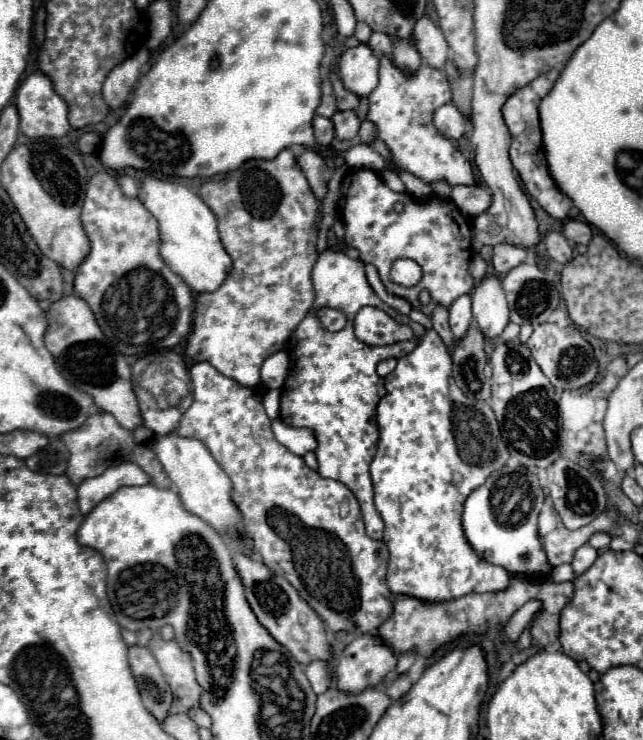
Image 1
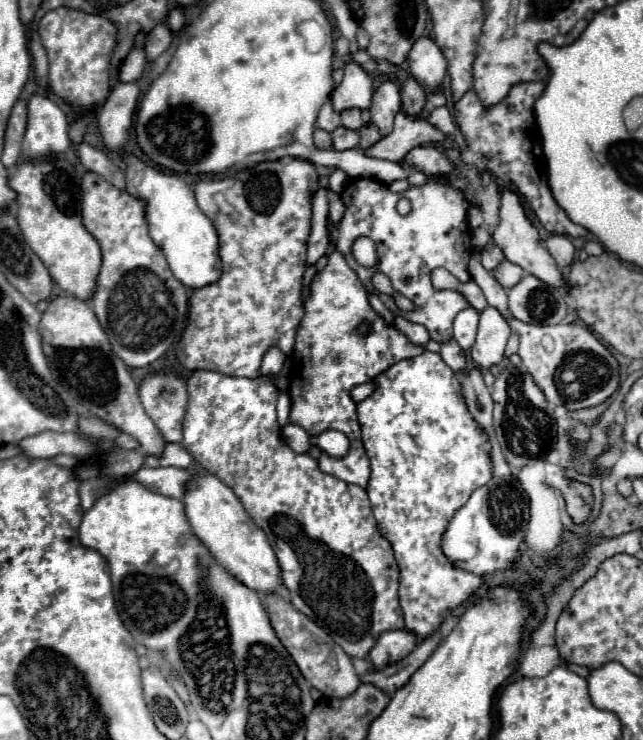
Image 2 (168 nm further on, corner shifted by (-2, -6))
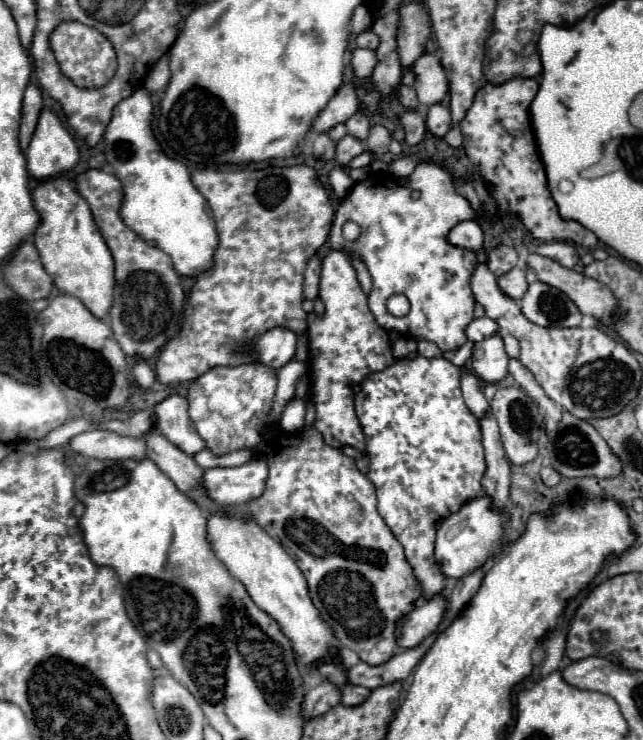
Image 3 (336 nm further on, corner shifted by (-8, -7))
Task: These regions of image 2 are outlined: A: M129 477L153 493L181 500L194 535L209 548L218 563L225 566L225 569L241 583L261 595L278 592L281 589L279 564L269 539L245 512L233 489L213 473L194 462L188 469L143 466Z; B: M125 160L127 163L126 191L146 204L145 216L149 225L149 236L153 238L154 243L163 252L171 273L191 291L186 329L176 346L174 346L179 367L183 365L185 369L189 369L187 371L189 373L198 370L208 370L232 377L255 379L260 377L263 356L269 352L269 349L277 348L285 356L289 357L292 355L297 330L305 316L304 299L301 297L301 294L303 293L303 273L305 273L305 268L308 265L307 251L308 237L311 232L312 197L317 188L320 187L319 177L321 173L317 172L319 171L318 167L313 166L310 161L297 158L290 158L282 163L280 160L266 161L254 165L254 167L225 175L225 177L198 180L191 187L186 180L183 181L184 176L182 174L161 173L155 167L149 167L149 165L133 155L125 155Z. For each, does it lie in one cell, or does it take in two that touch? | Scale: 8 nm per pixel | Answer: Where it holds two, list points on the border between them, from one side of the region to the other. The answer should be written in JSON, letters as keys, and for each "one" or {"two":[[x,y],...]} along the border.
{"A":{"two":[[187,469],[189,478],[184,483],[184,492],[181,499]]},"B":{"two":[[193,187],[198,207],[210,220],[217,233],[222,272],[215,282],[191,291]]}}

